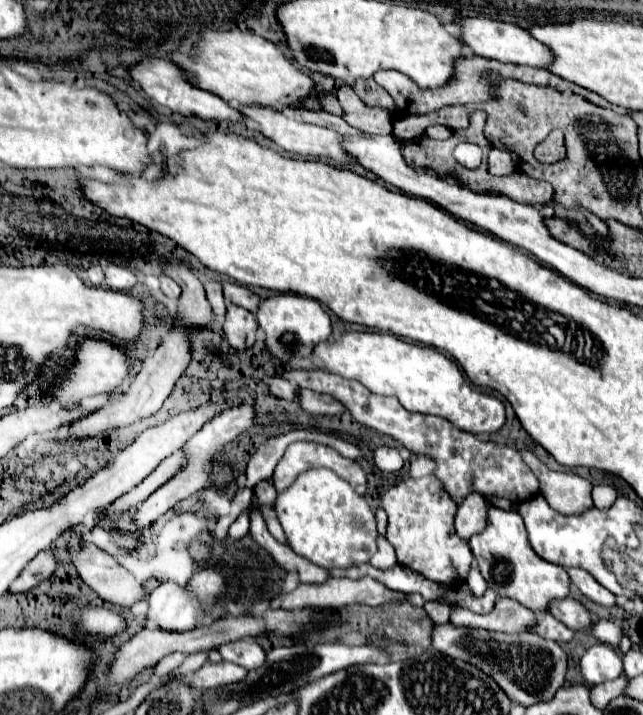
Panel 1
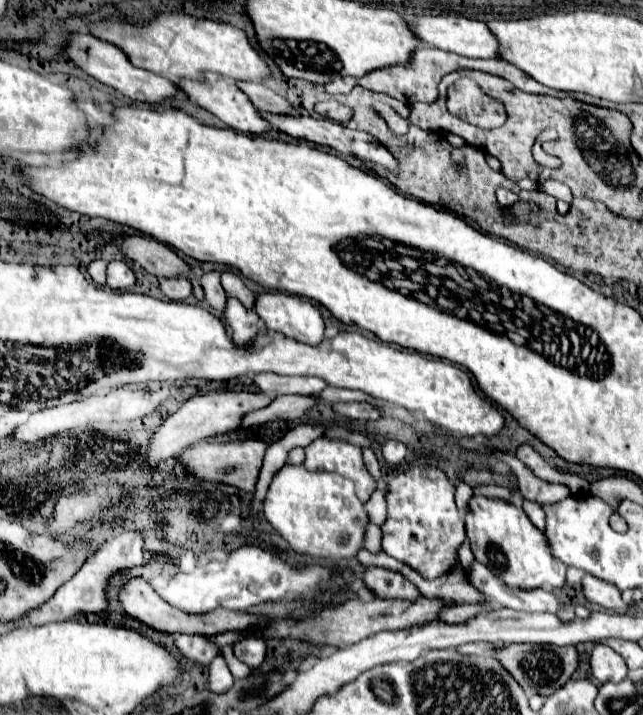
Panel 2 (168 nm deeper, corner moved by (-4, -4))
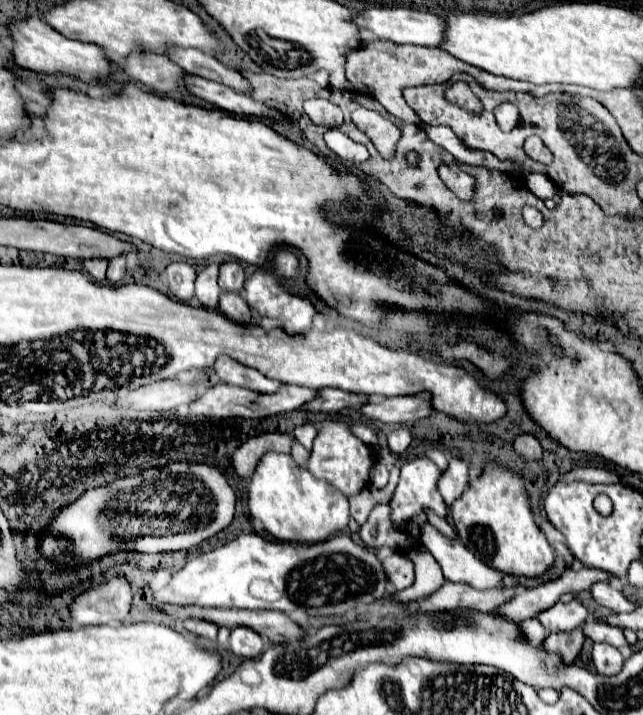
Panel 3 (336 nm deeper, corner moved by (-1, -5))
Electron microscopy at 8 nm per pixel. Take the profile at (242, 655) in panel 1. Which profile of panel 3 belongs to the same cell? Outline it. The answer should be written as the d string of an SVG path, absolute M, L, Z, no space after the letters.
M236 626L236 630L230 632L230 646L236 656L244 658L256 658L264 650L262 638L254 630L248 630L246 626Z

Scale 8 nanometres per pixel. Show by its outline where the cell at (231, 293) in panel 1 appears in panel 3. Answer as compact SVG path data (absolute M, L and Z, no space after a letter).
M224 262L220 266L218 282L220 282L220 288L224 292L240 294L242 288L244 288L244 280L246 280L246 276L244 276L244 270L242 270L242 266L238 262Z

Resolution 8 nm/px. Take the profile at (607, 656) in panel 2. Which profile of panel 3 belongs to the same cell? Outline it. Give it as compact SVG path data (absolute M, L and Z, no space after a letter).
M594 644L592 648L592 662L596 666L596 670L604 676L614 676L620 672L622 668L622 654L620 650L616 650L614 646L608 646L608 644Z

